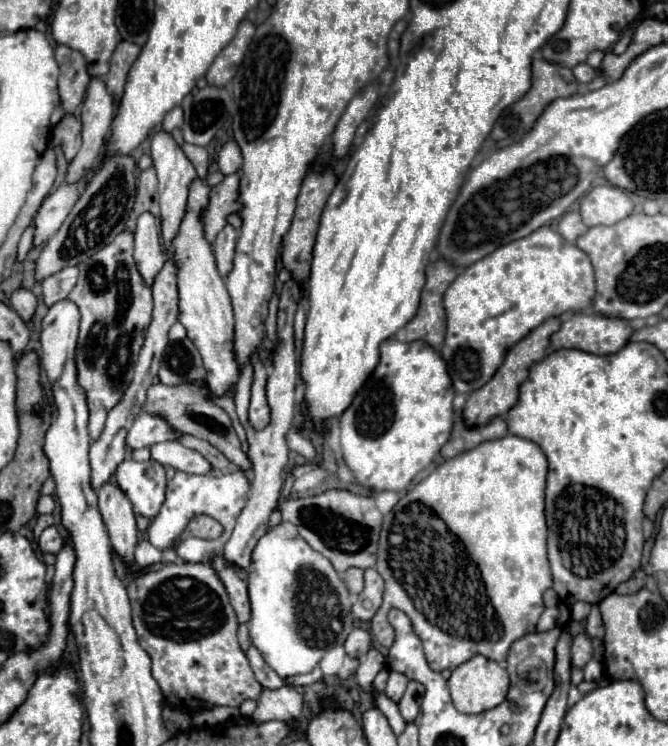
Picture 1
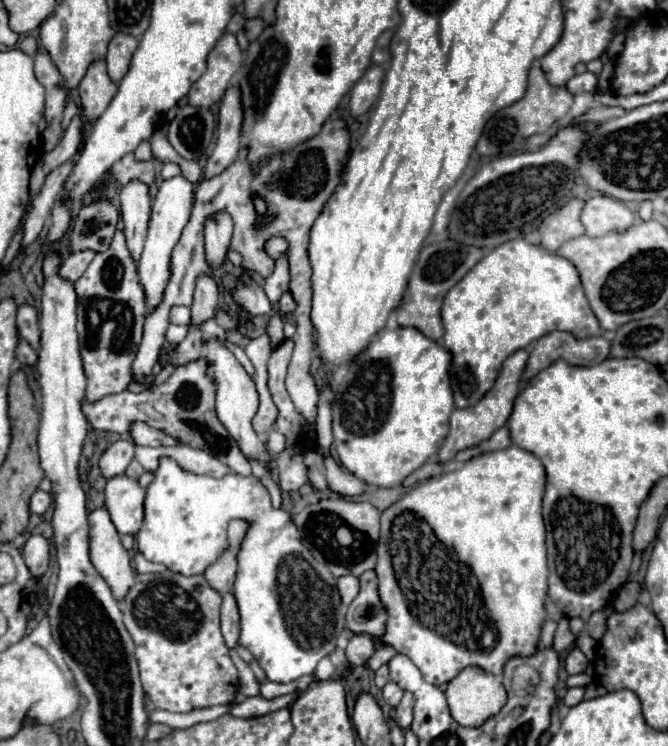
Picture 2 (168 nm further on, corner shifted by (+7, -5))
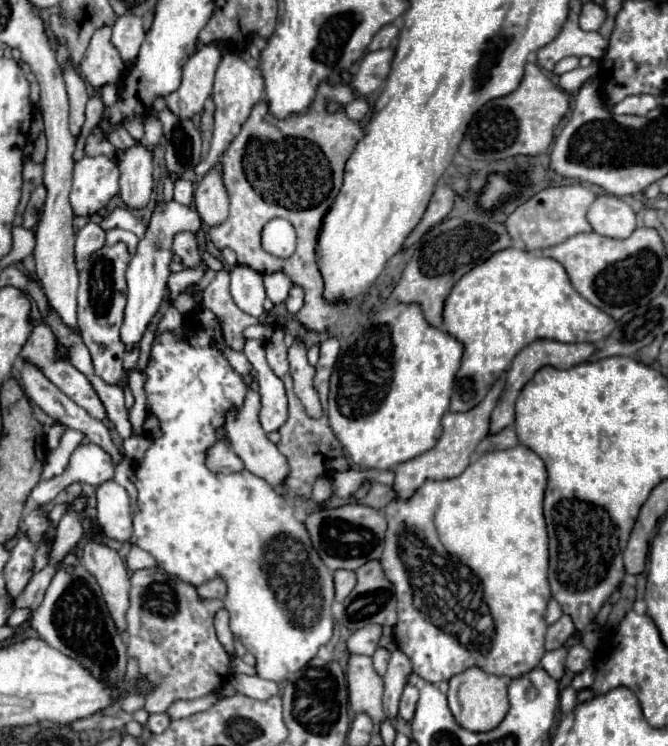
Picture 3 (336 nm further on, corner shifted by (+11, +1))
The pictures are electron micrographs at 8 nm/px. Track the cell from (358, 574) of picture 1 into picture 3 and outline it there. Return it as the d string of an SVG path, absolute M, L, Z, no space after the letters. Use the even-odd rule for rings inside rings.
M338 569L334 573L334 585L336 585L336 601L344 601L344 597L354 589L356 585L356 573Z

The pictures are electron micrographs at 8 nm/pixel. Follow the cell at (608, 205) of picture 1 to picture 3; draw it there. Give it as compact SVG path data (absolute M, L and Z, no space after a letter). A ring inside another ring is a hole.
M598 195L586 213L588 223L600 235L624 239L636 229L636 215L630 205L614 195Z

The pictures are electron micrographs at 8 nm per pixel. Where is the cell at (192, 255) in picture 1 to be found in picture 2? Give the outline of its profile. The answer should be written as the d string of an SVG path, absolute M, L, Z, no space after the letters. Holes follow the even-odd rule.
M206 339L204 341L204 357L208 359L210 367L208 373L216 379L218 391L216 391L216 413L220 423L226 427L226 431L230 433L230 437L238 443L240 451L250 457L256 459L258 463L270 463L274 457L270 455L270 451L266 449L266 443L262 437L256 435L256 431L252 429L252 419L258 411L258 391L254 385L254 379L244 371L244 367L236 361L236 357L222 345L222 339Z

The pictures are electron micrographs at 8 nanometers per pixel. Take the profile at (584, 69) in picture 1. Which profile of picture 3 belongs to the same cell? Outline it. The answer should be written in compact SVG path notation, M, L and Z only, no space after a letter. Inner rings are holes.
M592 63L588 67L578 67L574 71L568 71L564 75L560 75L560 87L568 93L576 93L592 75L598 73L598 63Z

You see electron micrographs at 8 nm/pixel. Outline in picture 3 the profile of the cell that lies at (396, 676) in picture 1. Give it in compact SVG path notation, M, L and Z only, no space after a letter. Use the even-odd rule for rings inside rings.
M396 649L392 653L388 671L384 675L384 711L388 719L394 719L398 715L398 701L410 673L412 673L412 665L408 657L400 649Z

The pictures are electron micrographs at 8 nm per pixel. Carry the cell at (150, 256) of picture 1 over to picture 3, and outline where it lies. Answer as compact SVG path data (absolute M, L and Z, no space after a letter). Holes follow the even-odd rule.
M142 143L126 149L120 163L120 199L128 209L144 209L152 195L152 153Z

